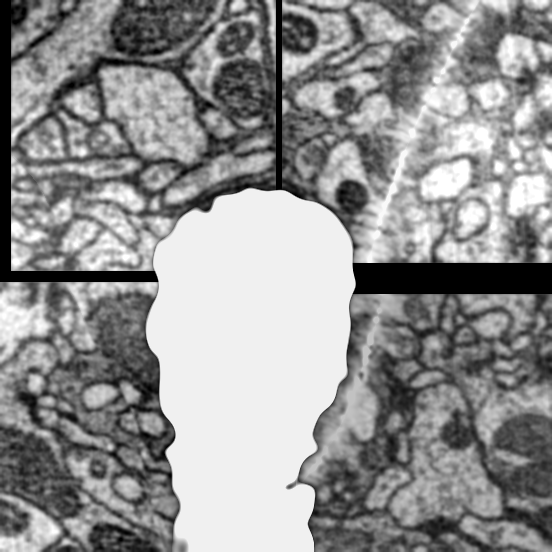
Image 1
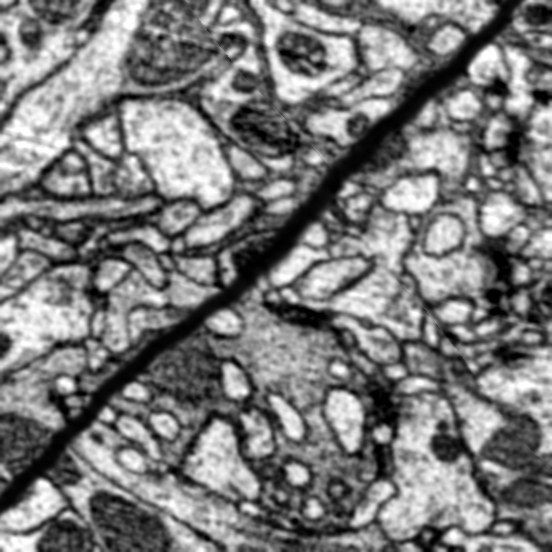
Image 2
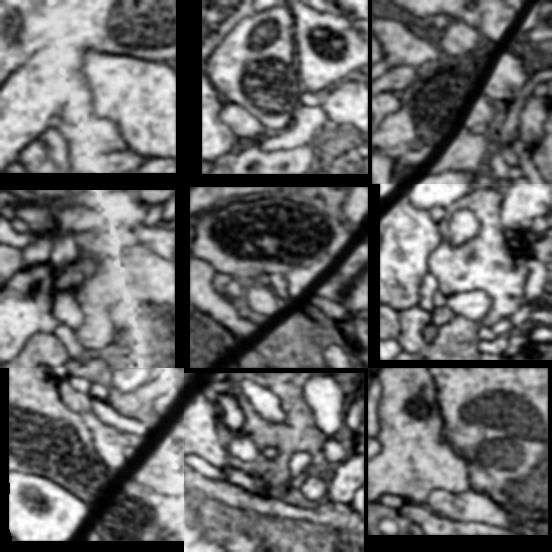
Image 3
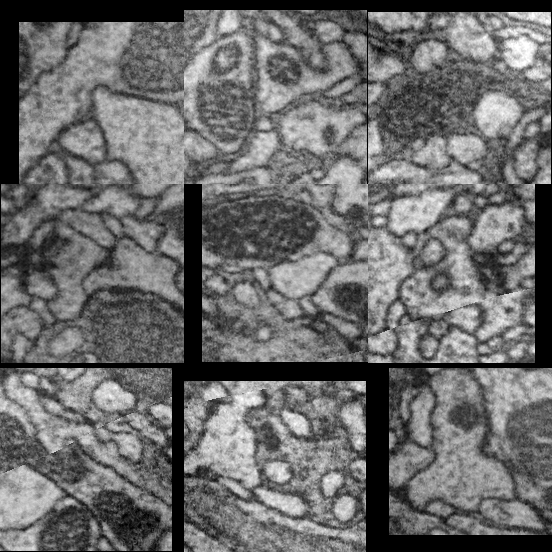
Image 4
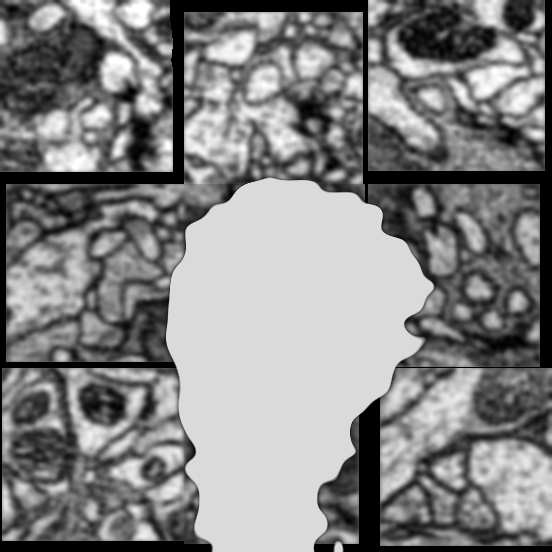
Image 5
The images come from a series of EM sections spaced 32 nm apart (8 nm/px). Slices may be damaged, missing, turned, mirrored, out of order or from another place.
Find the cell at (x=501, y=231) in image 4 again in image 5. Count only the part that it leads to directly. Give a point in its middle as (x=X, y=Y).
(x=314, y=57)

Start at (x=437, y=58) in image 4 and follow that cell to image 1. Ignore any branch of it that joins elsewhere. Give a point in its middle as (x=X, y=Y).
(x=440, y=17)

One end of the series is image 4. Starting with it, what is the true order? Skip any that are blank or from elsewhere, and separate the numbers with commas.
4, 3, 1, 2, 5

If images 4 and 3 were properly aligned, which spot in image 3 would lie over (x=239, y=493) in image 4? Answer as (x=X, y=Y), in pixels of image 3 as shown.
(x=200, y=468)

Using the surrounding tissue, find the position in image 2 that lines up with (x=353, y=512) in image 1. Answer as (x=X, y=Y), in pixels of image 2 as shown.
(x=342, y=526)

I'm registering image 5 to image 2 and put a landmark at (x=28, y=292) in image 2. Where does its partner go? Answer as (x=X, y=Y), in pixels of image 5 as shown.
(x=21, y=263)

